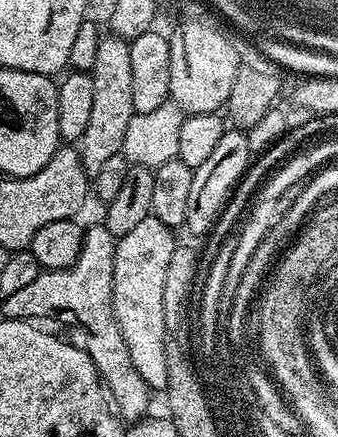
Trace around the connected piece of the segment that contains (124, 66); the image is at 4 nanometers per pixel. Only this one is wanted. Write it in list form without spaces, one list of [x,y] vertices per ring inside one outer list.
[[[100,37],[89,73],[93,80],[93,108],[89,125],[79,137],[77,149],[85,172],[93,176],[112,156],[121,153],[129,120],[136,114],[133,108],[133,71],[129,60],[128,39]]]

